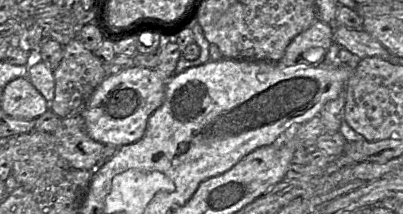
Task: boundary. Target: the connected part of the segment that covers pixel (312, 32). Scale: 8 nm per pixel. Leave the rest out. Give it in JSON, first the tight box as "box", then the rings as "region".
{"box":[279,20,334,67],"region":[[[316,20],[308,29],[292,39],[279,63],[286,67],[295,65],[318,67],[334,43],[334,25]]]}

